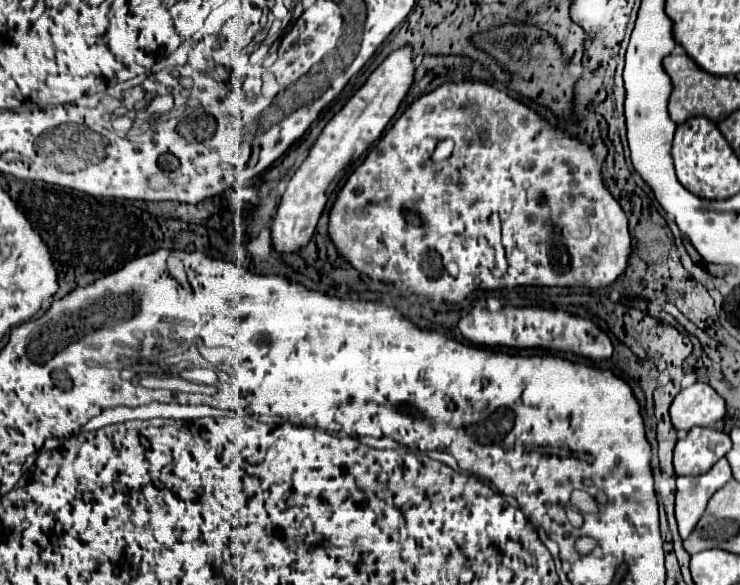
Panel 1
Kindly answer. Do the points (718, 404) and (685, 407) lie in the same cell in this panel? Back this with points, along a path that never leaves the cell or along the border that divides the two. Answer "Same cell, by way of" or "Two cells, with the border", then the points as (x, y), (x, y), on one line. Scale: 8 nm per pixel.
Same cell, by way of (701, 407)

